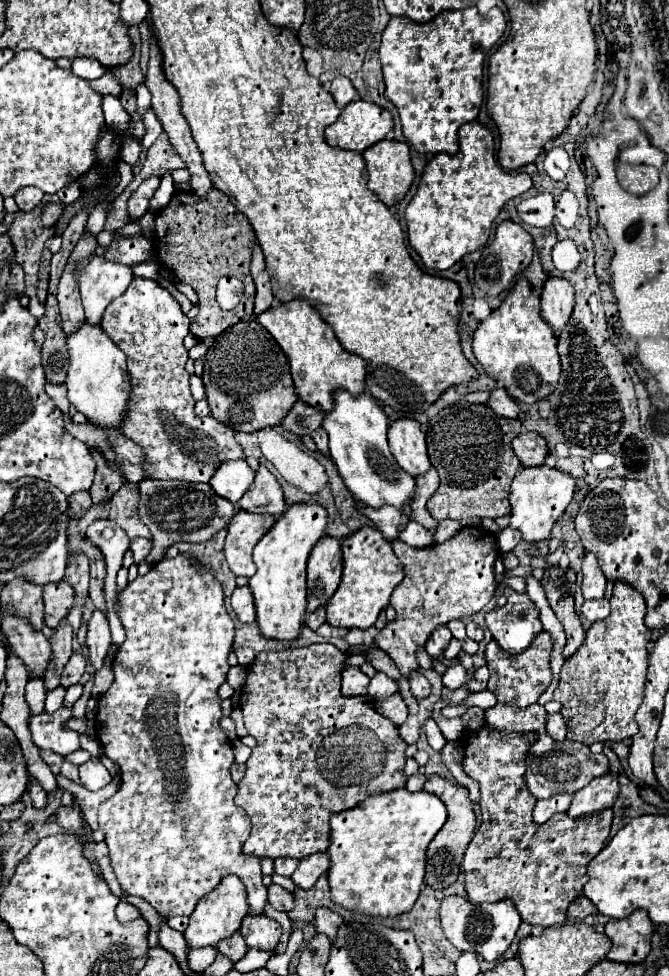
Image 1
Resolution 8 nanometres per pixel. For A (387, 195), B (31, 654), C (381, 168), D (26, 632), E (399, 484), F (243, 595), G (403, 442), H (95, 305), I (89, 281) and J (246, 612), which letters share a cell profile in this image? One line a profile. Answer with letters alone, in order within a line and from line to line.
A C
B D
E
F J
G
H I

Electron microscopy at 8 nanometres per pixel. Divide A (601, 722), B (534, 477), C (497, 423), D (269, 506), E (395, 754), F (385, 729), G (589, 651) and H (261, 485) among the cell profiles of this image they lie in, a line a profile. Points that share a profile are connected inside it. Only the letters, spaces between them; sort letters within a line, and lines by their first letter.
A G
B
C
D H
E F

